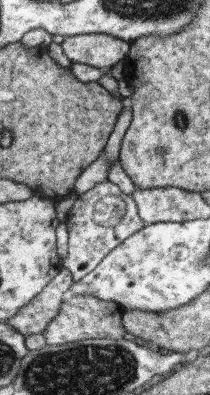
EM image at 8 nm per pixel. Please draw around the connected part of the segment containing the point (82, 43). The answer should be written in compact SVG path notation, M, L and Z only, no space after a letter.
M86 34L64 37L60 47L72 63L105 70L125 58L130 43L109 35Z

